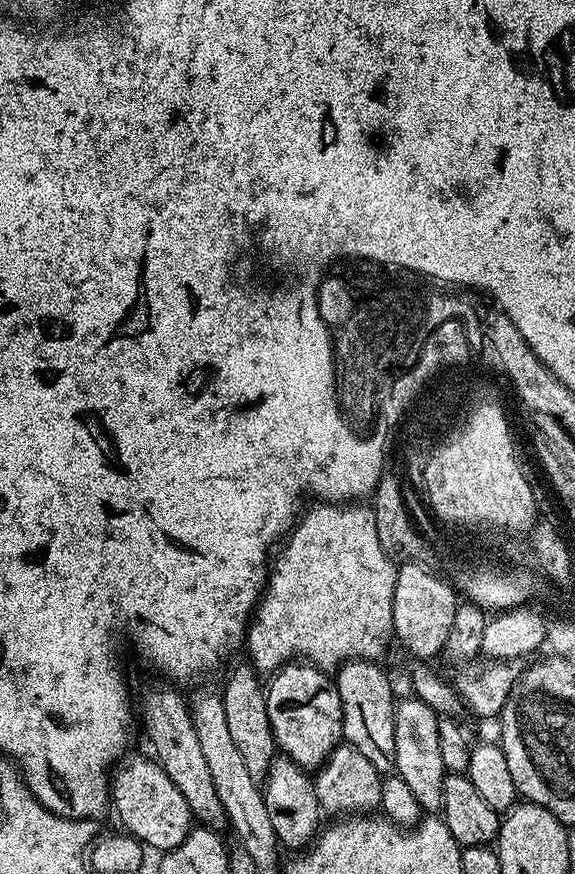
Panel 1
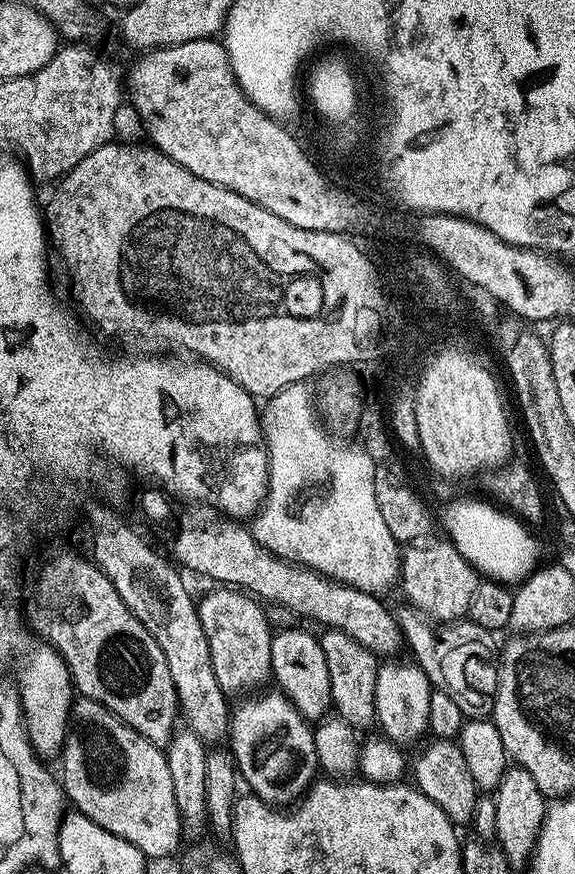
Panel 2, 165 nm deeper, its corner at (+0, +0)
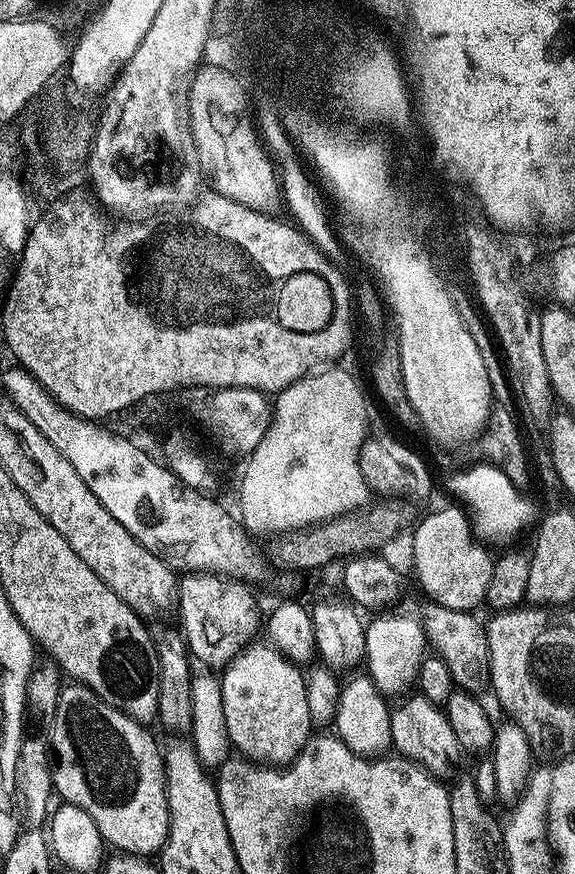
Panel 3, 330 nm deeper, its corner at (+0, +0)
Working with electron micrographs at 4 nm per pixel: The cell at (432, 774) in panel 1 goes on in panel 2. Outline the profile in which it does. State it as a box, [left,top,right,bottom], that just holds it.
[374,662,434,746]

